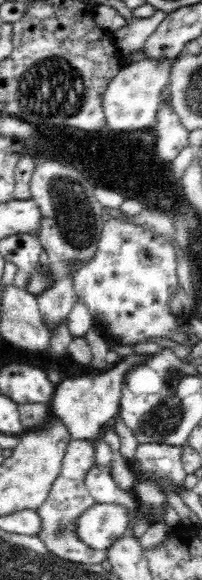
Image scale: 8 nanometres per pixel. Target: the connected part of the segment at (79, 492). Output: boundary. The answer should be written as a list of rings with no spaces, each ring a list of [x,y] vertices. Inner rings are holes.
[[[119,405],[117,415],[102,427],[99,435],[94,440],[72,440],[68,444],[68,451],[64,455],[64,465],[62,465],[60,475],[54,480],[47,500],[37,509],[39,518],[42,520],[42,528],[44,528],[39,539],[46,544],[46,547],[56,557],[77,564],[101,564],[107,559],[106,551],[92,549],[80,541],[76,536],[75,521],[80,517],[80,513],[84,513],[88,507],[92,507],[97,502],[95,498],[91,497],[88,488],[85,486],[85,477],[94,467],[98,466],[96,446],[98,443],[104,443],[103,429],[108,427],[116,432],[116,423],[121,420],[120,411],[122,411],[122,408]]]

